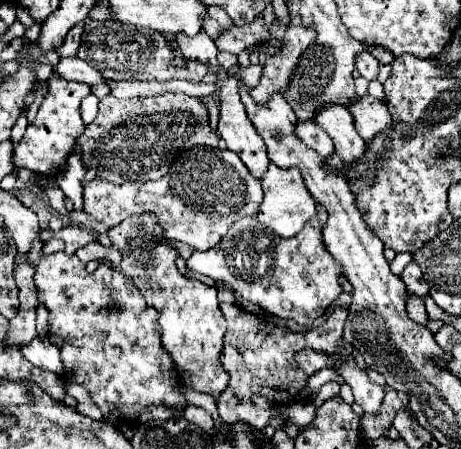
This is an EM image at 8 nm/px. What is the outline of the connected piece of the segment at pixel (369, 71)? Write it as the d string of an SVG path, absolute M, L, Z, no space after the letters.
M362 52L362 56L358 56L356 68L368 82L376 80L376 76L378 76L378 60L370 52Z

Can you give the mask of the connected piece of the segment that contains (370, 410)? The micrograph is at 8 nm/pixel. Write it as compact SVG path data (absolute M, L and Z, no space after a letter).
M328 356L334 360L344 360L336 370L346 378L346 384L352 388L356 404L362 406L366 414L378 414L382 400L384 400L384 388L378 384L372 384L366 374L354 364L352 356Z

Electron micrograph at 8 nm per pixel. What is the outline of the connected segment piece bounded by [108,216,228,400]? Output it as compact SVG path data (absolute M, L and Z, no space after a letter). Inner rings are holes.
M132 216L118 228L108 230L108 236L124 256L120 270L126 272L142 292L146 302L158 310L158 328L162 346L170 352L176 366L188 376L188 384L196 392L210 394L214 400L220 398L228 386L228 374L222 370L218 360L222 352L222 336L226 332L226 320L218 308L216 290L208 288L198 280L184 278L176 268L178 252L164 244L162 228L154 224L154 216Z

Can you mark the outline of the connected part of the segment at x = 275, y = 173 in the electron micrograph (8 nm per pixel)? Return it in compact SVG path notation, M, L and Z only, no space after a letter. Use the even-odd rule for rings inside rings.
M270 164L266 176L262 178L262 190L264 190L264 202L260 204L258 220L266 228L270 228L276 236L290 238L298 234L312 216L316 216L316 200L306 190L306 184L298 168L278 168Z

